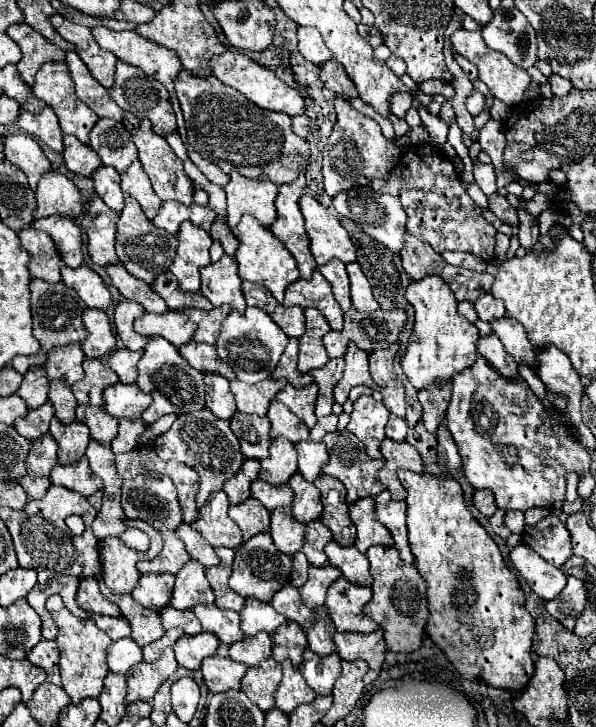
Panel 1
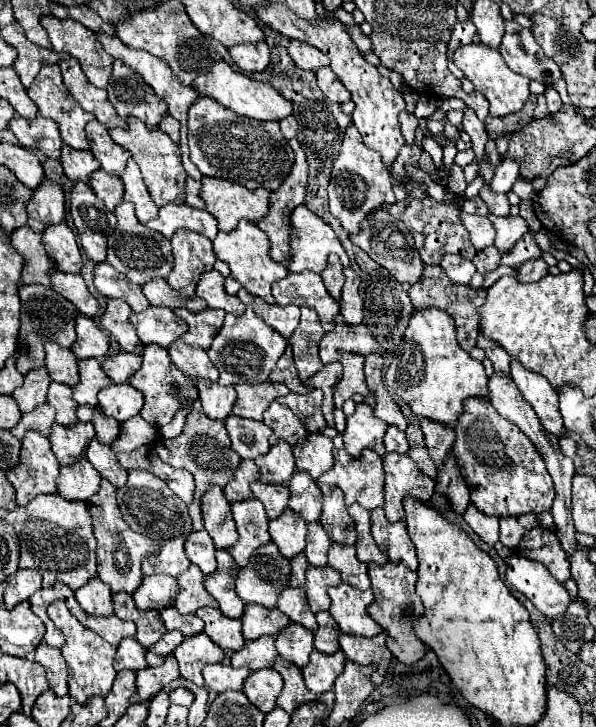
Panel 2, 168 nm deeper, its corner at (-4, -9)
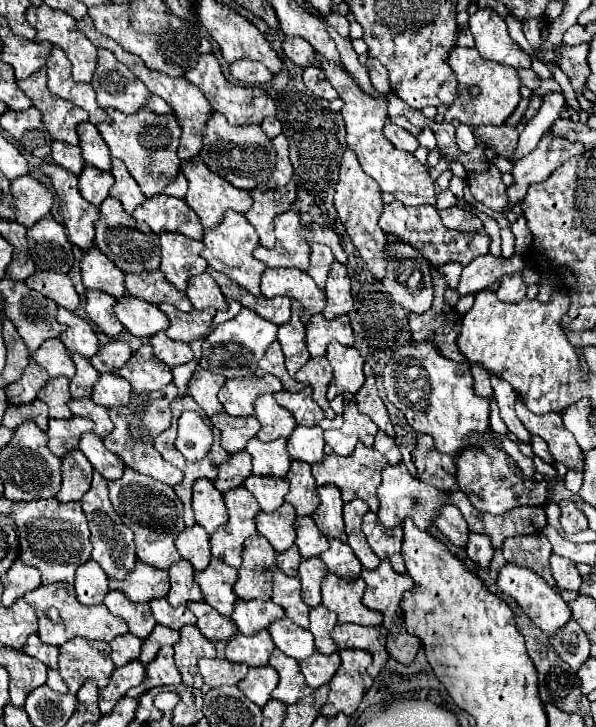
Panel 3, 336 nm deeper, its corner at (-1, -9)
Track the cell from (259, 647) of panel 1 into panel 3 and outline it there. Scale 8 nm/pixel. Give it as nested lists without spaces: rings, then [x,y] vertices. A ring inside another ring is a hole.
[[[264,629],[252,637],[236,635],[226,643],[226,659],[234,663],[244,663],[248,667],[264,667],[274,651],[270,633]]]

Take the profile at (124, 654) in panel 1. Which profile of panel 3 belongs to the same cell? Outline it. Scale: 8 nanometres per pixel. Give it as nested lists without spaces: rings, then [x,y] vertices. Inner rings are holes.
[[[132,633],[116,637],[114,641],[110,641],[110,647],[112,647],[112,661],[116,667],[136,661],[142,653],[142,641],[138,637],[134,637]]]

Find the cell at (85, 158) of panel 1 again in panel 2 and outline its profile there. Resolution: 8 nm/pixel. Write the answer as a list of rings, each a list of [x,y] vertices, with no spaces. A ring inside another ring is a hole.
[[[69,145],[61,147],[61,159],[59,161],[63,165],[65,175],[71,181],[85,181],[85,183],[89,183],[91,173],[97,167],[101,167],[91,151],[79,151],[79,149],[73,149]]]

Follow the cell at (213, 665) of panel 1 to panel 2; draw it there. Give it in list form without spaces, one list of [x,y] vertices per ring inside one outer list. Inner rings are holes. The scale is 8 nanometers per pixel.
[[[213,663],[213,665],[205,665],[203,669],[203,677],[205,677],[205,685],[217,693],[223,693],[227,689],[233,691],[241,691],[243,689],[243,681],[249,677],[249,669],[241,667],[235,669],[231,665],[223,665],[223,663]]]

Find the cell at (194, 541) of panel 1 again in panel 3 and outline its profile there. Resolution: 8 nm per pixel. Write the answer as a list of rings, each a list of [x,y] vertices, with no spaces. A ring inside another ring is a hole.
[[[186,527],[178,537],[176,537],[176,547],[184,559],[188,559],[196,571],[206,569],[210,563],[210,535],[200,527]]]

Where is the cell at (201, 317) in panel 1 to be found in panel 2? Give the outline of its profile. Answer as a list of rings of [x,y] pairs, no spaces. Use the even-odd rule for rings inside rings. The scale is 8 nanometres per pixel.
[[[181,307],[181,309],[175,309],[175,315],[189,325],[185,337],[181,337],[181,339],[189,345],[207,349],[223,325],[225,311],[223,309],[205,309],[201,313],[191,313],[185,307]]]

